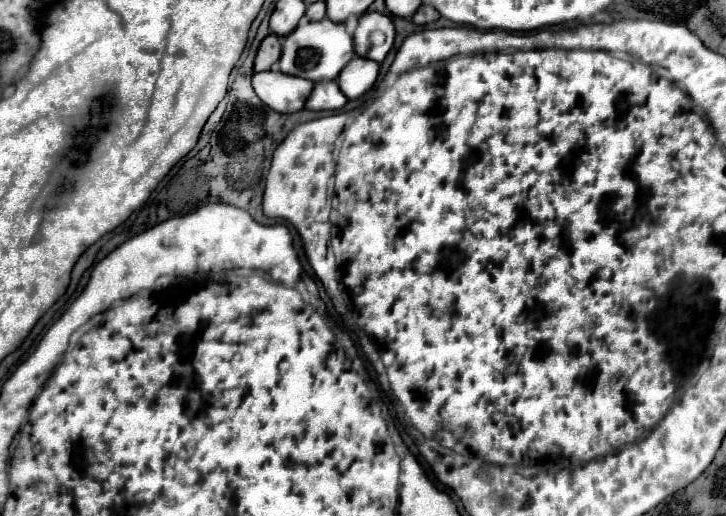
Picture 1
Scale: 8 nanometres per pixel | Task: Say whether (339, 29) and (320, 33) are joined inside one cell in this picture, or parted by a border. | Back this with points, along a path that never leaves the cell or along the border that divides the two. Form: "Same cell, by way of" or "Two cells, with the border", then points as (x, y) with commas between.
Same cell, by way of (330, 36)

